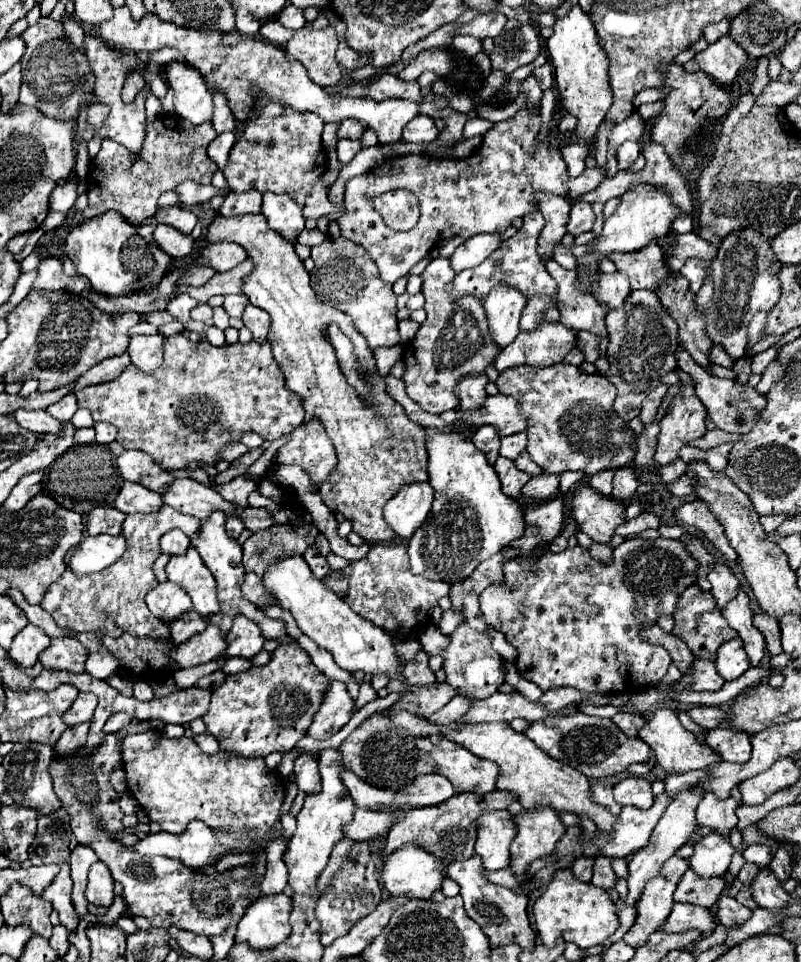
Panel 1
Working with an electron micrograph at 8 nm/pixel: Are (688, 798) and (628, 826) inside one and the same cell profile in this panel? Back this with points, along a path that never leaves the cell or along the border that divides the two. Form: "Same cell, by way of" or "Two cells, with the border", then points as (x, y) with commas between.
Two cells, with the border (635, 854), (649, 846), (651, 835), (657, 823), (661, 820), (667, 807), (674, 801), (675, 793), (669, 793), (666, 790)

